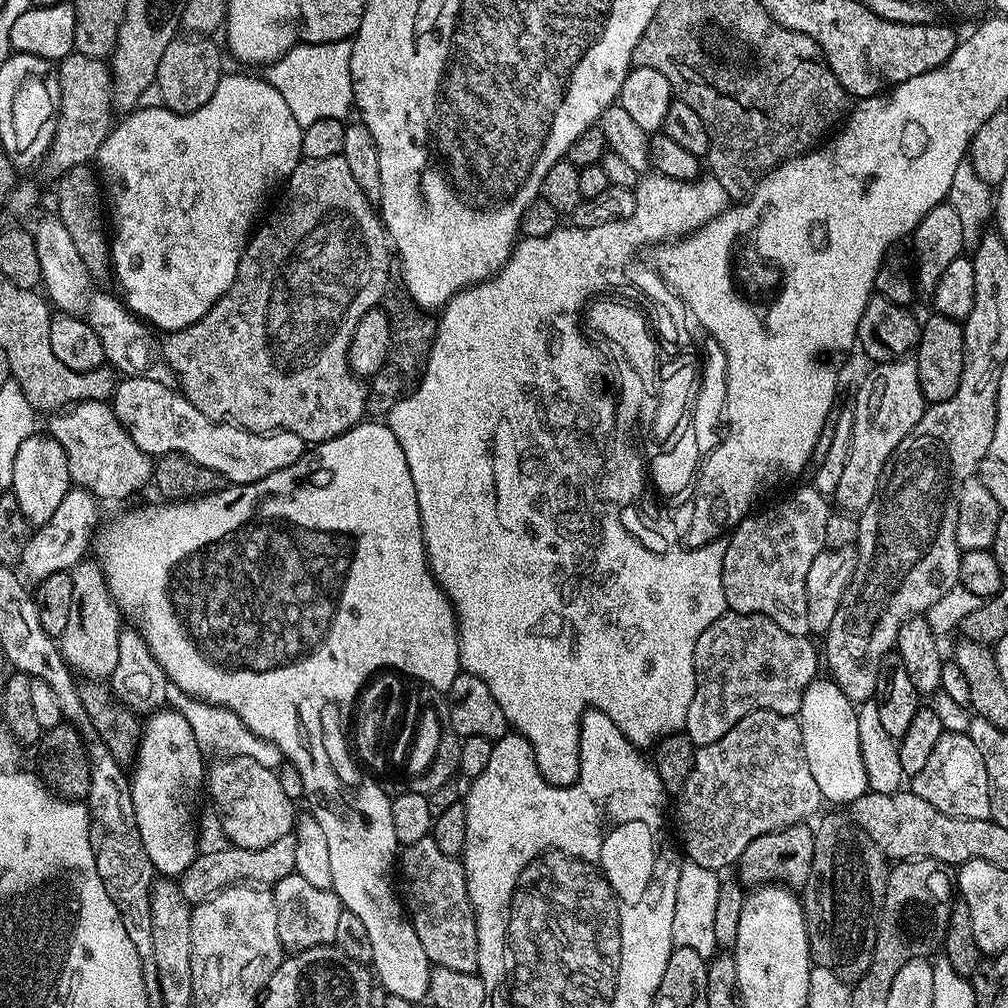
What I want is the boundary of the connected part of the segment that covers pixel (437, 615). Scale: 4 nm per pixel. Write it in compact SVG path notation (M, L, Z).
M368 423L355 424L341 436L309 447L298 458L298 462L294 462L294 466L286 466L253 484L228 484L222 491L212 492L208 496L159 502L160 504L152 504L136 514L124 512L95 533L94 556L104 572L113 602L127 619L129 616L134 620L132 622L140 637L144 639L146 646L150 646L158 666L162 666L169 681L194 698L217 704L238 714L238 718L242 718L242 722L246 722L246 726L254 734L258 734L258 738L273 743L281 751L283 759L297 767L304 787L303 799L308 800L307 811L322 826L322 834L326 834L330 875L333 879L331 889L340 899L341 905L354 913L366 926L372 951L371 967L379 987L389 996L419 1002L428 995L433 965L428 963L426 950L422 950L422 942L418 942L418 934L408 918L394 883L398 845L394 834L392 801L389 793L384 793L375 779L364 780L364 776L360 776L360 772L356 772L356 768L348 764L351 752L344 752L344 712L348 712L348 700L352 700L352 692L356 692L360 676L364 676L368 668L376 668L376 664L400 664L400 668L408 668L408 672L416 672L416 676L424 676L424 680L440 684L441 690L447 693L456 675L462 671L460 630L456 626L456 611L452 608L452 601L436 583L428 568L422 522L418 514L418 494L414 494L414 478L410 478L406 454L402 454L402 446L398 446L398 438L394 438L394 430L390 430L387 423Z

